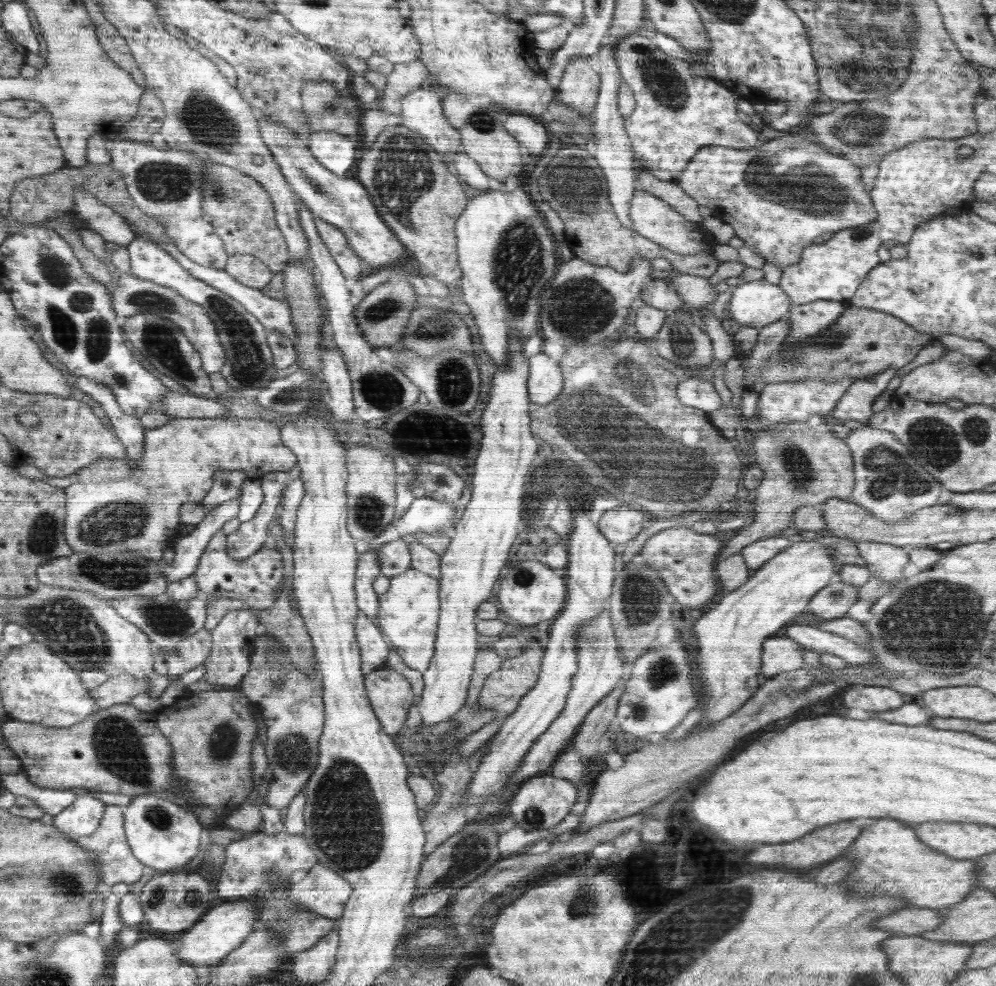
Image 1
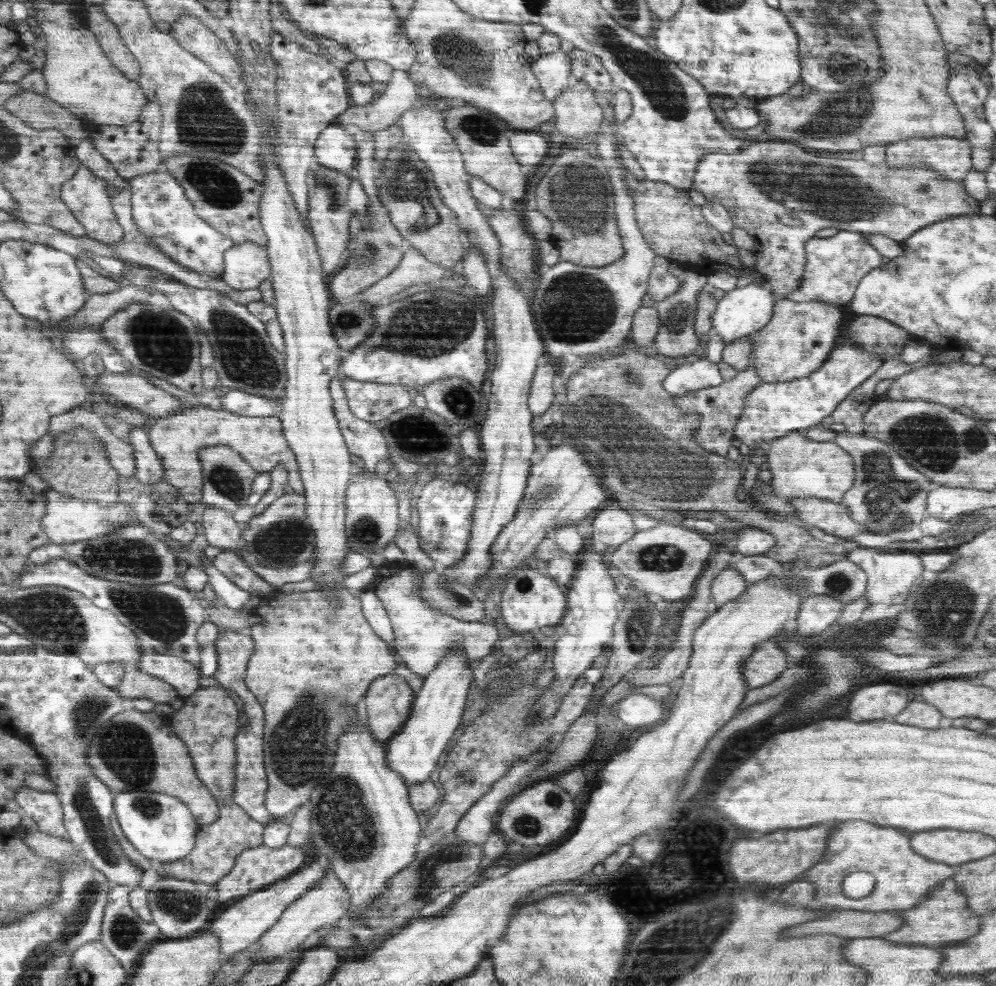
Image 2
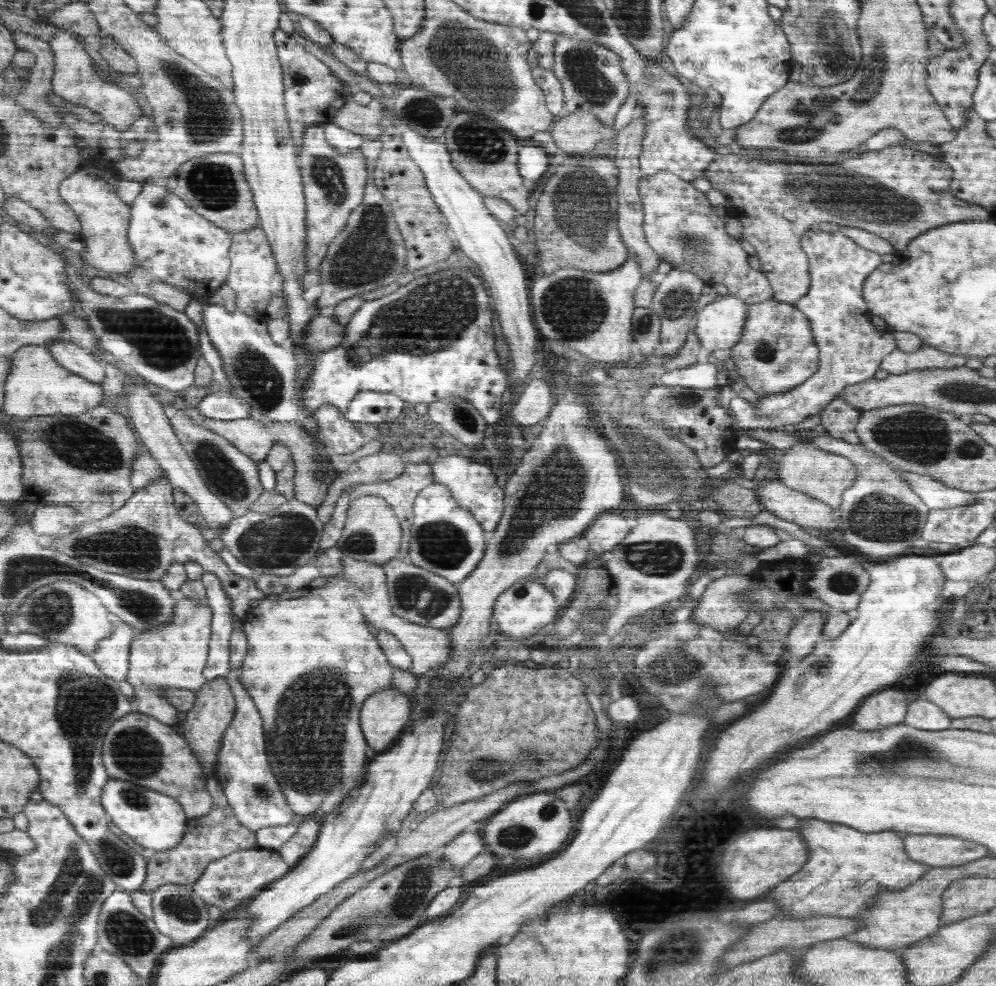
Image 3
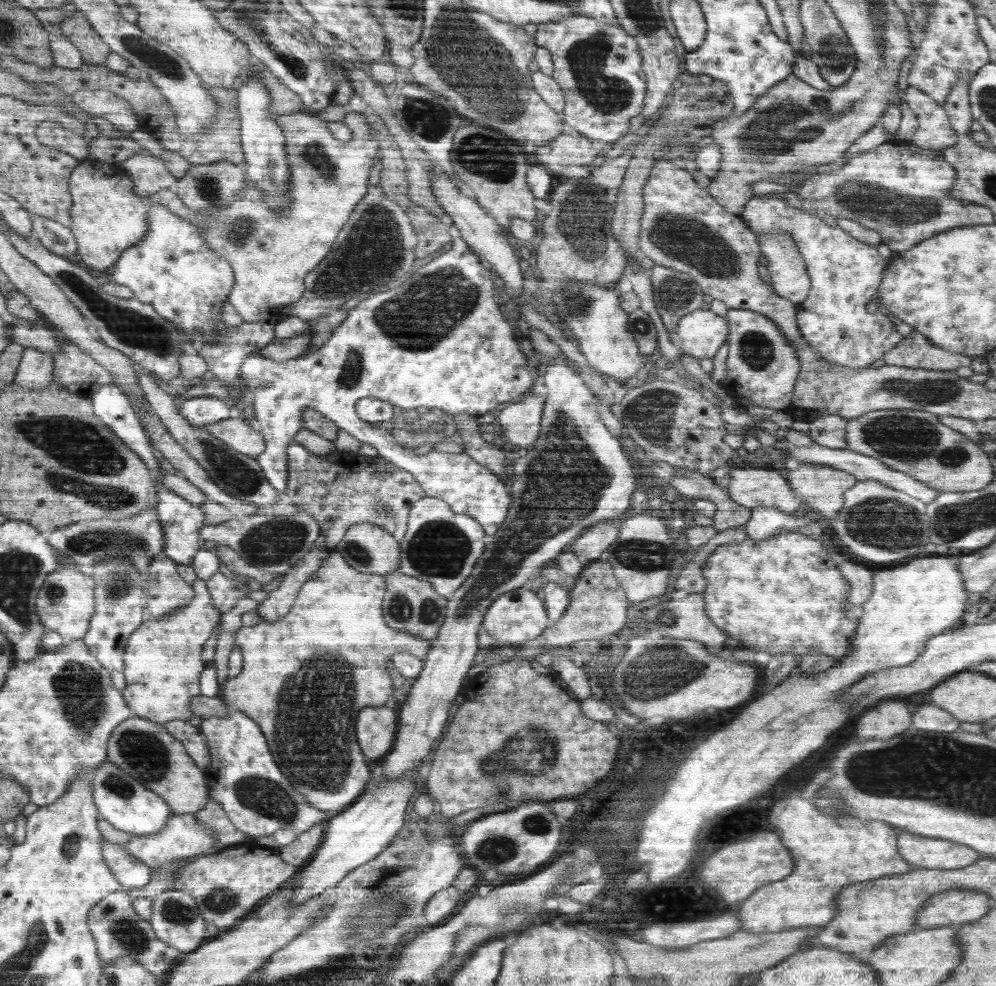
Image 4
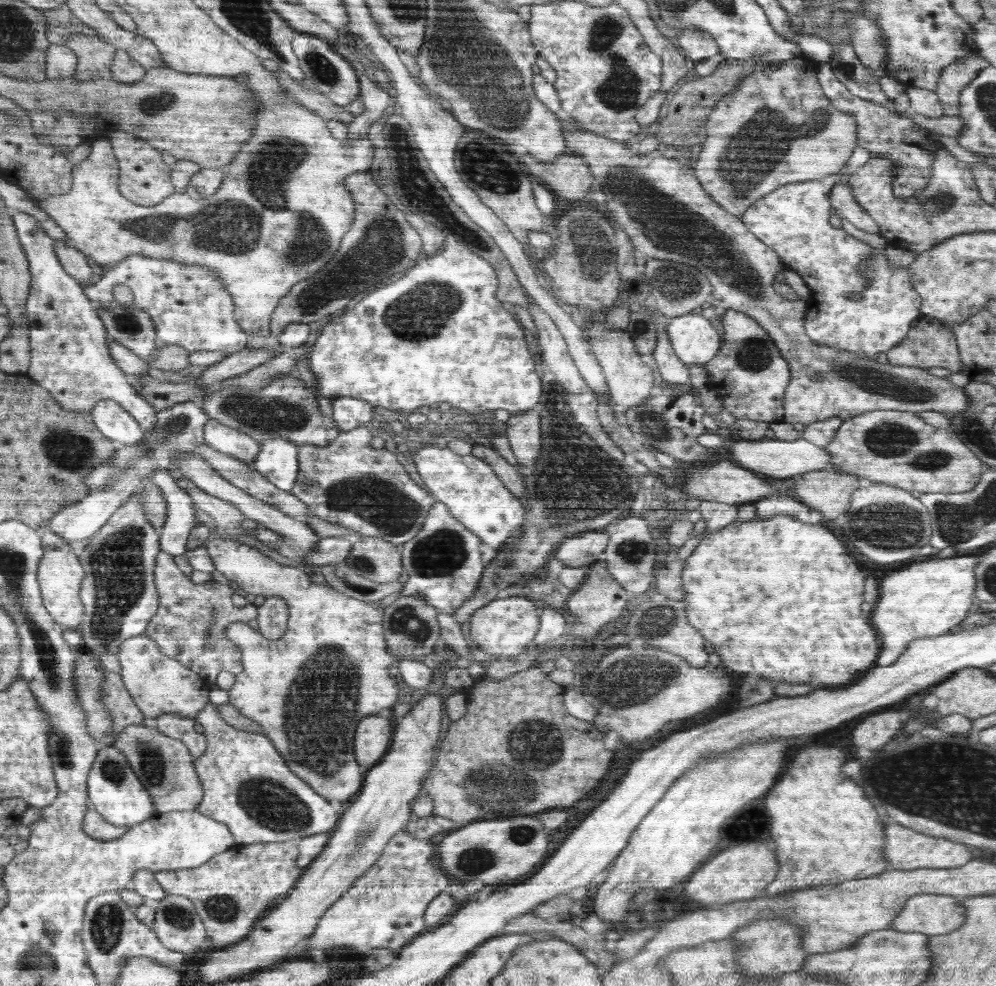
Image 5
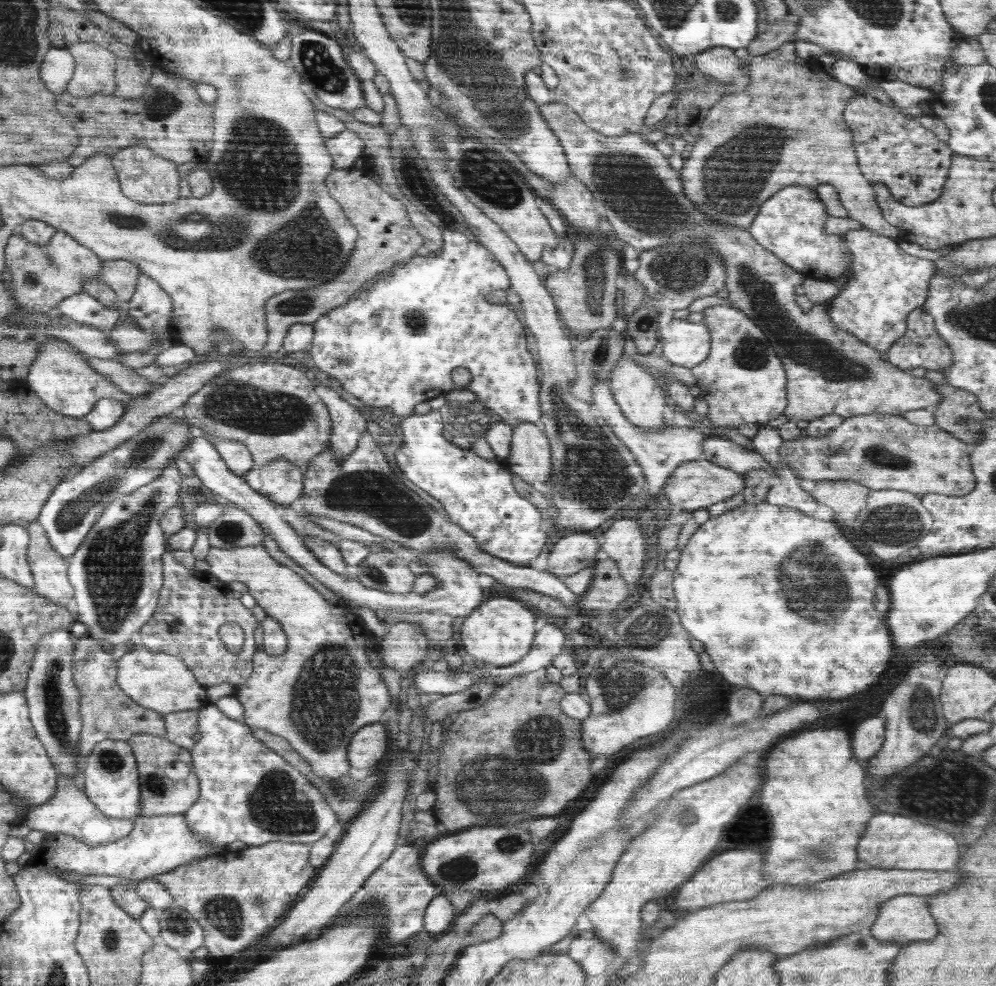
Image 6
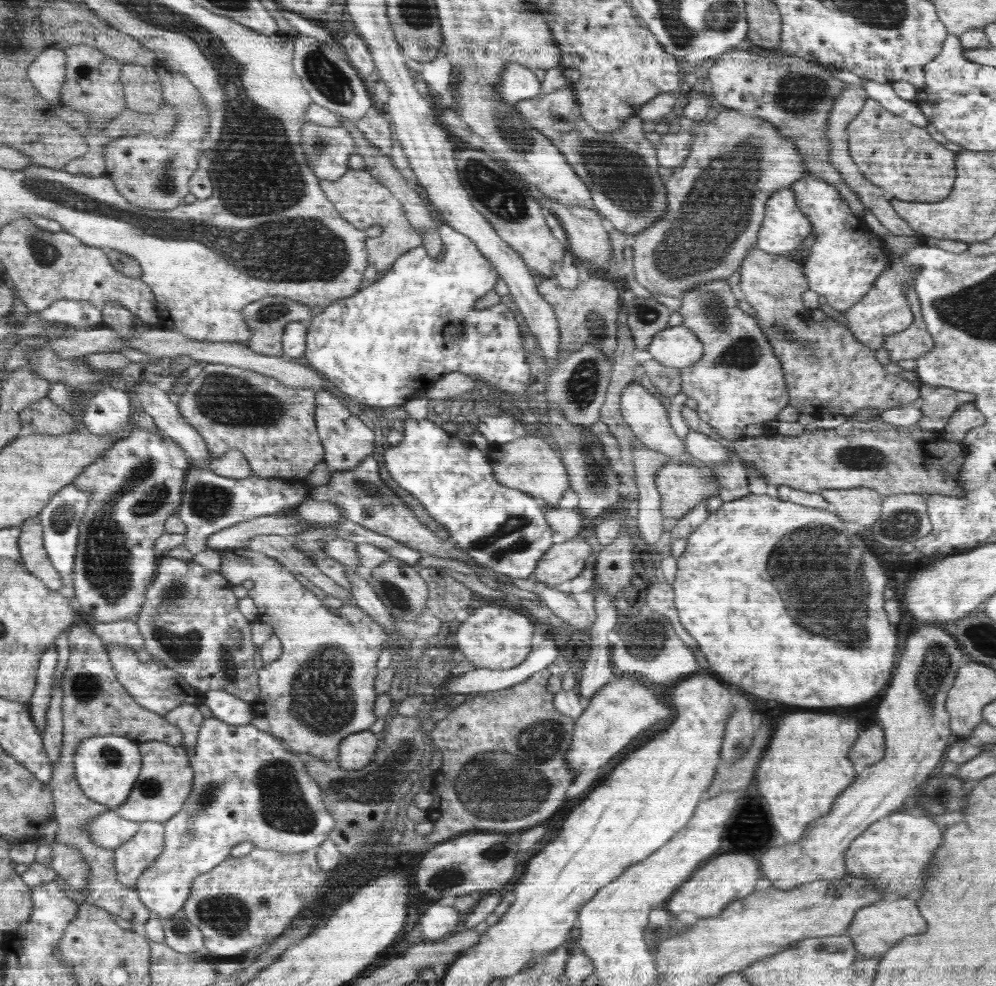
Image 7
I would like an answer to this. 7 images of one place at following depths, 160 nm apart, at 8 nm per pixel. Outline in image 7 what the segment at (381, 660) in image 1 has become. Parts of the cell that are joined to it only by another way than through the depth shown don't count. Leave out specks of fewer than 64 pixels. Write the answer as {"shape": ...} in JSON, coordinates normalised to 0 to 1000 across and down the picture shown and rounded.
{"shape":[[[247,555],[231,556],[227,558],[221,558],[222,560],[222,576],[227,584],[229,584],[229,589],[235,593],[241,593],[246,588],[253,588],[255,590],[254,596],[249,598],[249,604],[255,609],[259,619],[259,628],[267,633],[271,633],[274,637],[274,643],[276,643],[282,651],[283,663],[271,673],[267,673],[259,681],[262,686],[262,697],[263,697],[263,710],[265,715],[265,724],[261,727],[257,727],[255,719],[258,718],[254,714],[257,709],[252,713],[254,718],[254,730],[251,734],[255,735],[257,738],[263,739],[265,742],[274,743],[278,746],[283,755],[286,756],[287,760],[291,763],[297,763],[301,765],[312,765],[313,767],[324,769],[325,771],[339,771],[340,765],[342,764],[341,757],[347,748],[358,742],[363,742],[369,740],[376,732],[378,732],[378,725],[376,725],[374,716],[378,712],[378,702],[376,698],[376,689],[380,680],[378,680],[378,671],[380,671],[380,665],[383,665],[385,656],[388,654],[388,644],[384,639],[382,639],[382,634],[371,626],[369,626],[363,619],[359,619],[357,615],[349,615],[349,613],[344,613],[339,617],[339,623],[335,623],[333,619],[329,619],[327,615],[321,613],[321,609],[317,606],[317,603],[313,602],[313,599],[309,600],[293,582],[286,573],[281,572],[278,568],[269,566],[266,562],[261,560],[255,560]]]}

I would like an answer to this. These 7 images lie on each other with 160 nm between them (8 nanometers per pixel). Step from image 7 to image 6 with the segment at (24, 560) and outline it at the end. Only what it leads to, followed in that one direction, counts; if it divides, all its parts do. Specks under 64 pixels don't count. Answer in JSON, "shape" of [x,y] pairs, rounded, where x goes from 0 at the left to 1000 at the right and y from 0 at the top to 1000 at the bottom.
{"shape":[[[38,527],[28,531],[27,537],[31,546],[27,564],[36,589],[36,601],[60,617],[68,617],[74,599],[67,585],[67,567],[52,557]]]}

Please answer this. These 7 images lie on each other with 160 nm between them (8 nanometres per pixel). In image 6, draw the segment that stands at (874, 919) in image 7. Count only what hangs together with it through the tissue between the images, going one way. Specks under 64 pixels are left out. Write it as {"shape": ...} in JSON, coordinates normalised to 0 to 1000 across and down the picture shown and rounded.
{"shape":[[[904,908],[891,913],[881,921],[881,932],[871,941],[872,946],[902,958],[938,951],[942,940],[934,927],[932,912],[929,908]]]}

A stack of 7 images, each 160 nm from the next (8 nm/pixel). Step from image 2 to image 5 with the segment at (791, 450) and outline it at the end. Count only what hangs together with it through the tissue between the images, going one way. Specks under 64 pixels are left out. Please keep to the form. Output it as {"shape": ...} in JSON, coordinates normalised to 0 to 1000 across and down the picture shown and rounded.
{"shape":[[[817,477],[807,482],[803,491],[798,491],[799,504],[805,511],[824,520],[826,527],[839,526],[853,516],[855,500],[863,495],[862,485],[855,481],[841,480],[837,477]]]}

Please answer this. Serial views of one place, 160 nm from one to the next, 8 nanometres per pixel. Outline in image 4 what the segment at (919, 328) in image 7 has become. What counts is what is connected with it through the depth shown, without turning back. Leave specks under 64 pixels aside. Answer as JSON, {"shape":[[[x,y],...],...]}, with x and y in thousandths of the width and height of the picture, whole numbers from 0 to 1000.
{"shape":[[[915,336],[914,339],[887,361],[890,370],[927,373],[930,375],[959,376],[964,371],[974,371],[977,363],[971,359],[944,353],[930,341]]]}

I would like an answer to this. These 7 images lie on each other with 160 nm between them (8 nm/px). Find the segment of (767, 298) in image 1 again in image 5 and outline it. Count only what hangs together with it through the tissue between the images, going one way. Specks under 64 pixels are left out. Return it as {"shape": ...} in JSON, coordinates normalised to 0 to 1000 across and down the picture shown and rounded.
{"shape":[[[691,317],[677,322],[669,337],[679,361],[691,370],[710,368],[723,353],[721,337],[705,319]]]}

